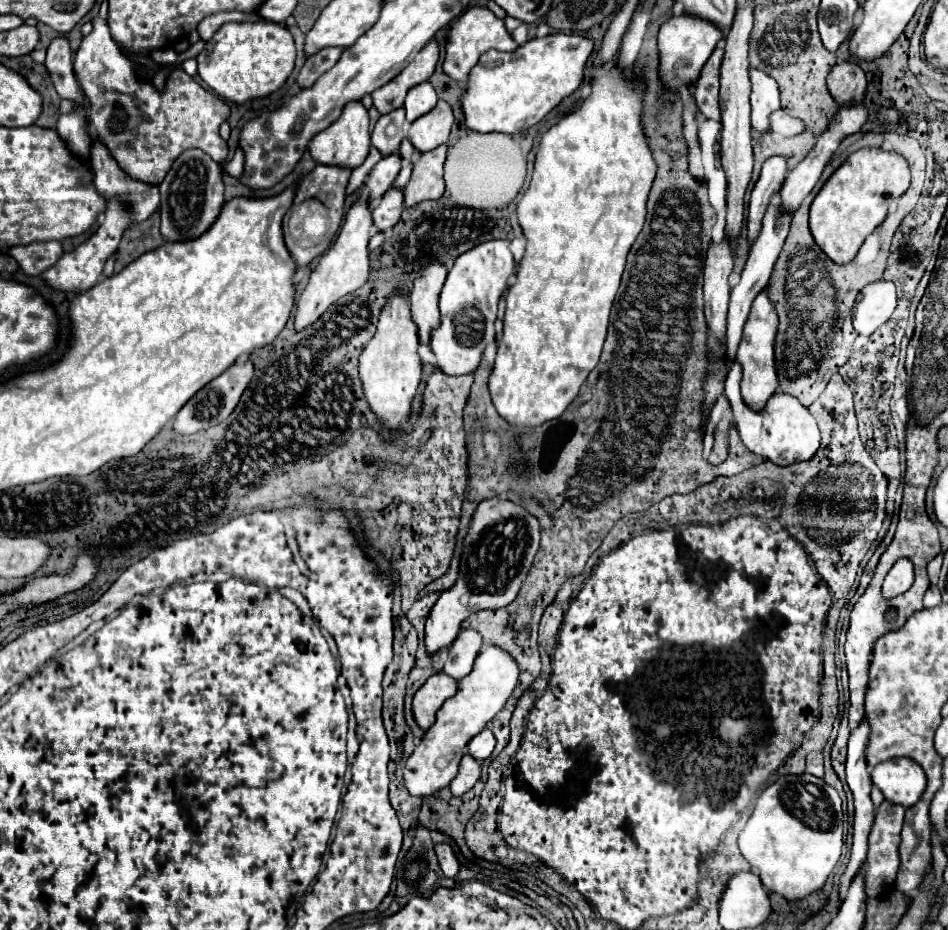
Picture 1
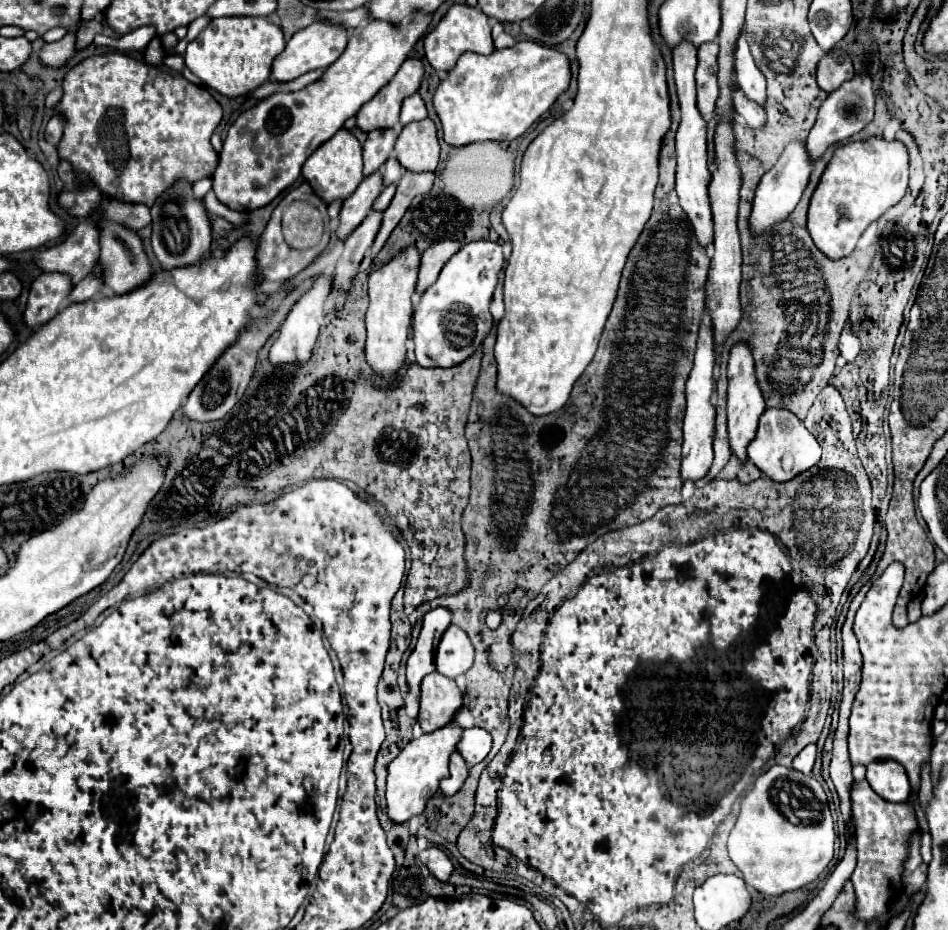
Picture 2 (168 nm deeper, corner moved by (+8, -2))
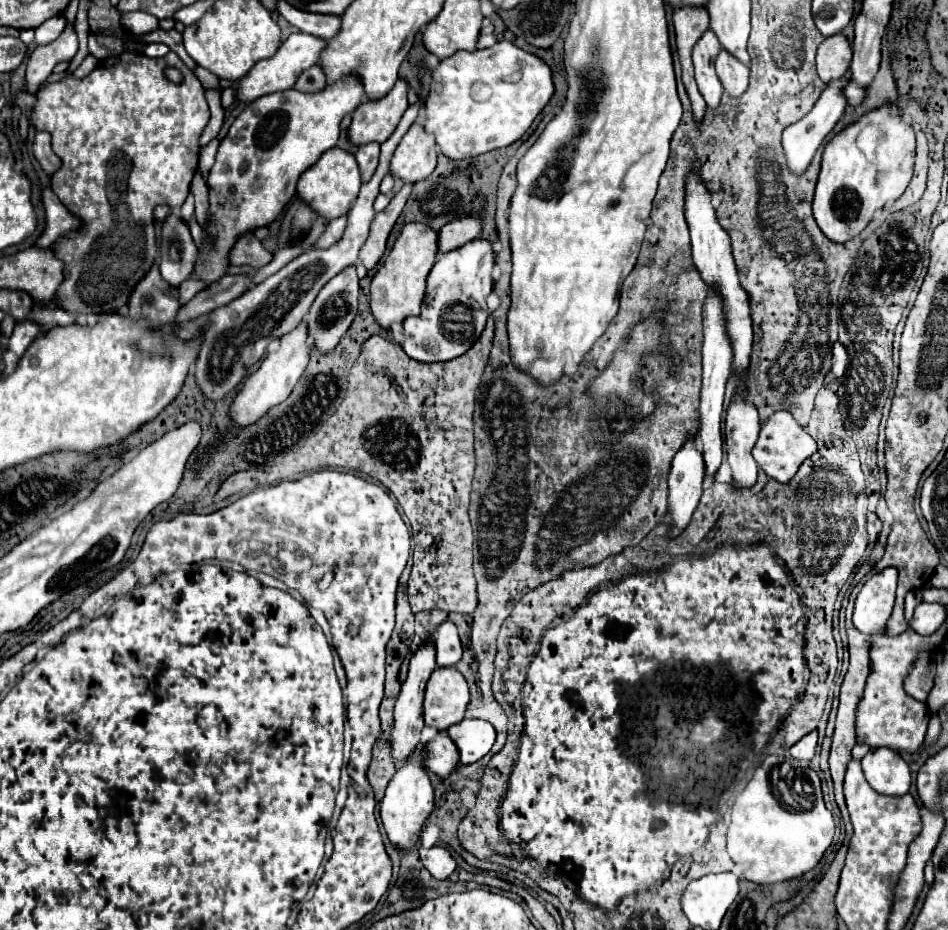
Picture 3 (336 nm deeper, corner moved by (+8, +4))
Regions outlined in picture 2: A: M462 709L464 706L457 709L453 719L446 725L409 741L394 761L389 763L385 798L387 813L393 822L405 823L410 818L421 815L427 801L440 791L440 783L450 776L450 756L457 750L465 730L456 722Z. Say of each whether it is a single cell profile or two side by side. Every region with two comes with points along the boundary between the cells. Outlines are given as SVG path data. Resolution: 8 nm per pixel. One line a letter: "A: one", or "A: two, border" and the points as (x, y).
A: one

